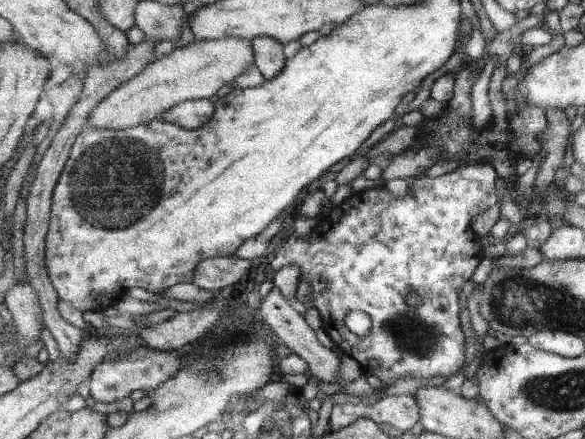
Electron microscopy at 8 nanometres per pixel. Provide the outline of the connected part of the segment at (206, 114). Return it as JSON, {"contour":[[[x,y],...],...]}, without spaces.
{"contour":[[[207,99],[187,100],[177,104],[160,115],[160,119],[187,129],[201,129],[212,120],[216,113],[216,103]]]}

